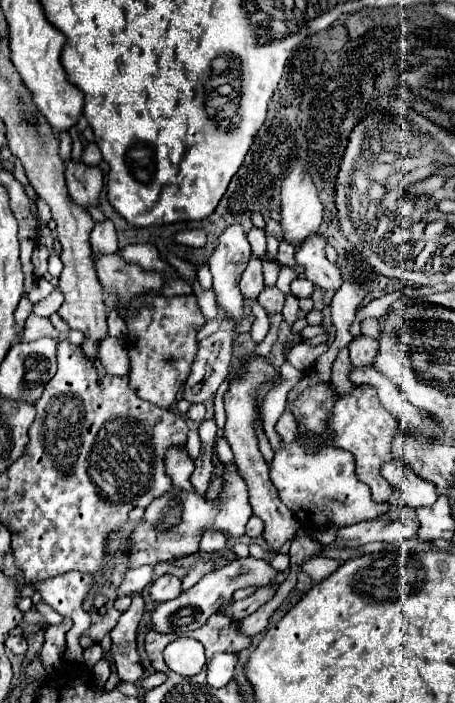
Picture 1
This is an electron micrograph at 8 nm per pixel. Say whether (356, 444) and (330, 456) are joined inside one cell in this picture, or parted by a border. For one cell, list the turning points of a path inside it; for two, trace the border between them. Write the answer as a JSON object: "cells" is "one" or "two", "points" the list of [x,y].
{"cells":"two","points":[[337,395],[332,416],[328,419],[328,427],[333,431],[333,444],[353,454],[356,460],[357,476],[369,485],[373,497]]}

